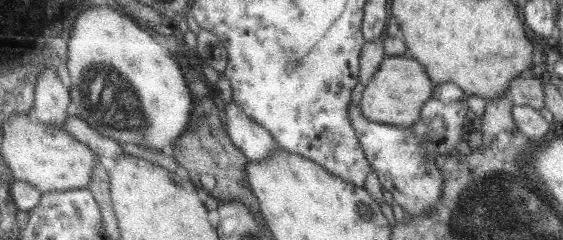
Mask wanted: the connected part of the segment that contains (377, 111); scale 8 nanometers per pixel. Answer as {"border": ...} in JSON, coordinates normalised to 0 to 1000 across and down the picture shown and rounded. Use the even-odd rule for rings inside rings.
{"border":[[[684,233],[666,304],[647,354],[638,413],[638,454],[648,496],[666,513],[728,529],[744,496],[744,458],[766,404],[771,350],[751,296],[751,275],[734,242],[716,233]]]}

